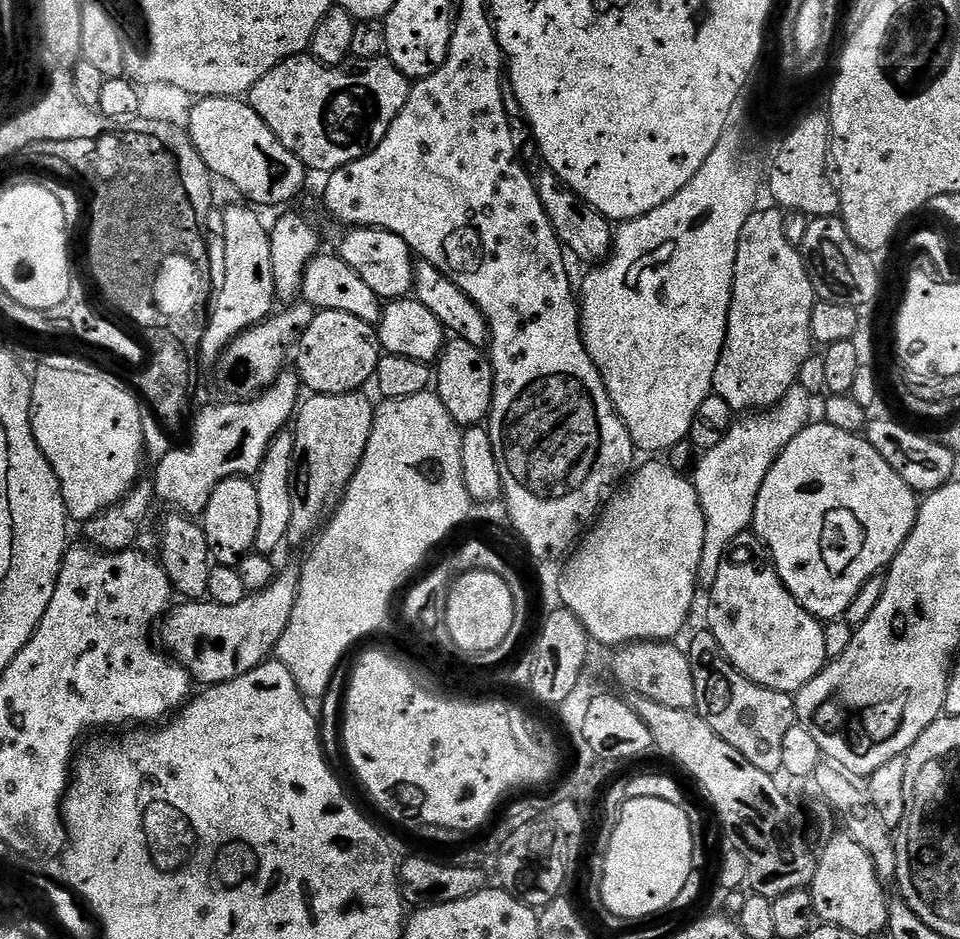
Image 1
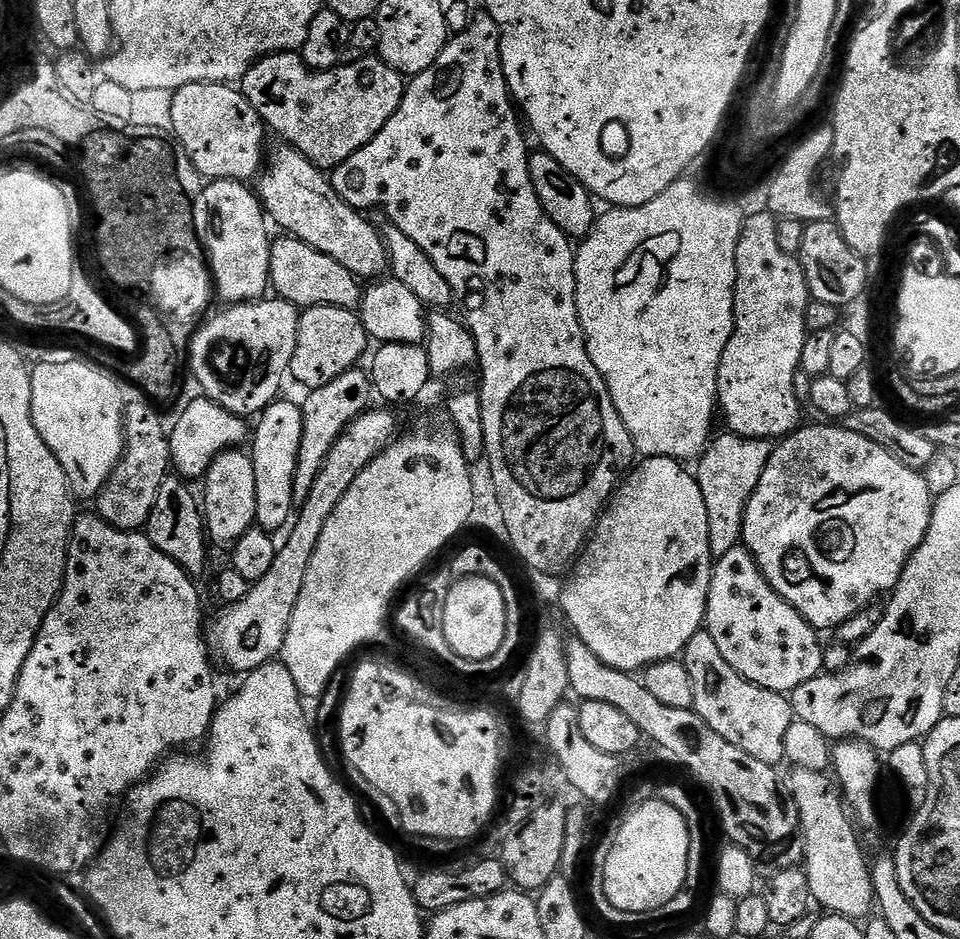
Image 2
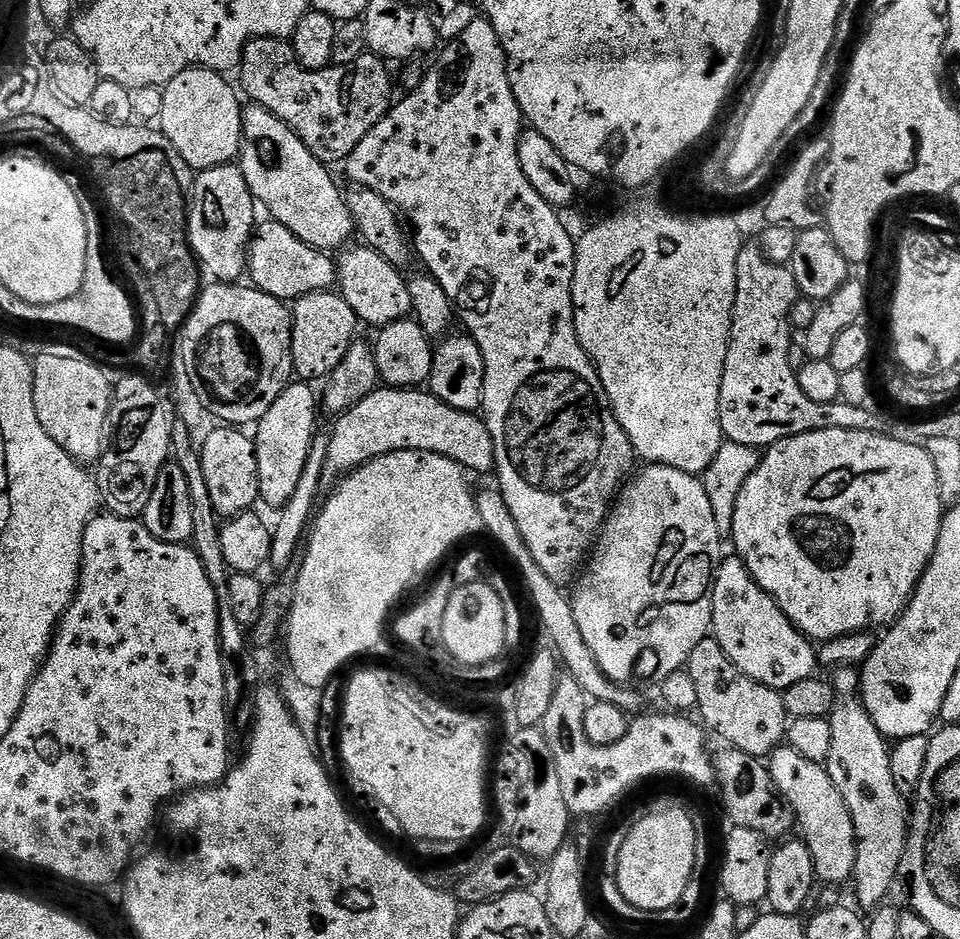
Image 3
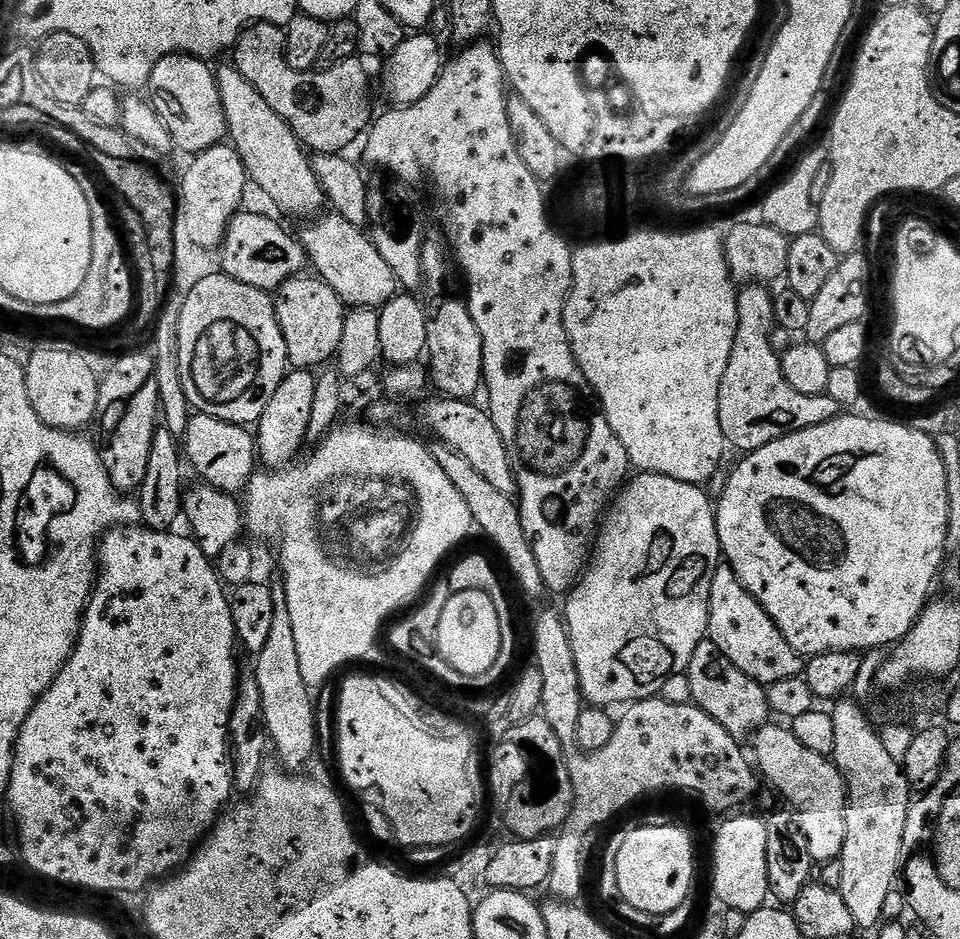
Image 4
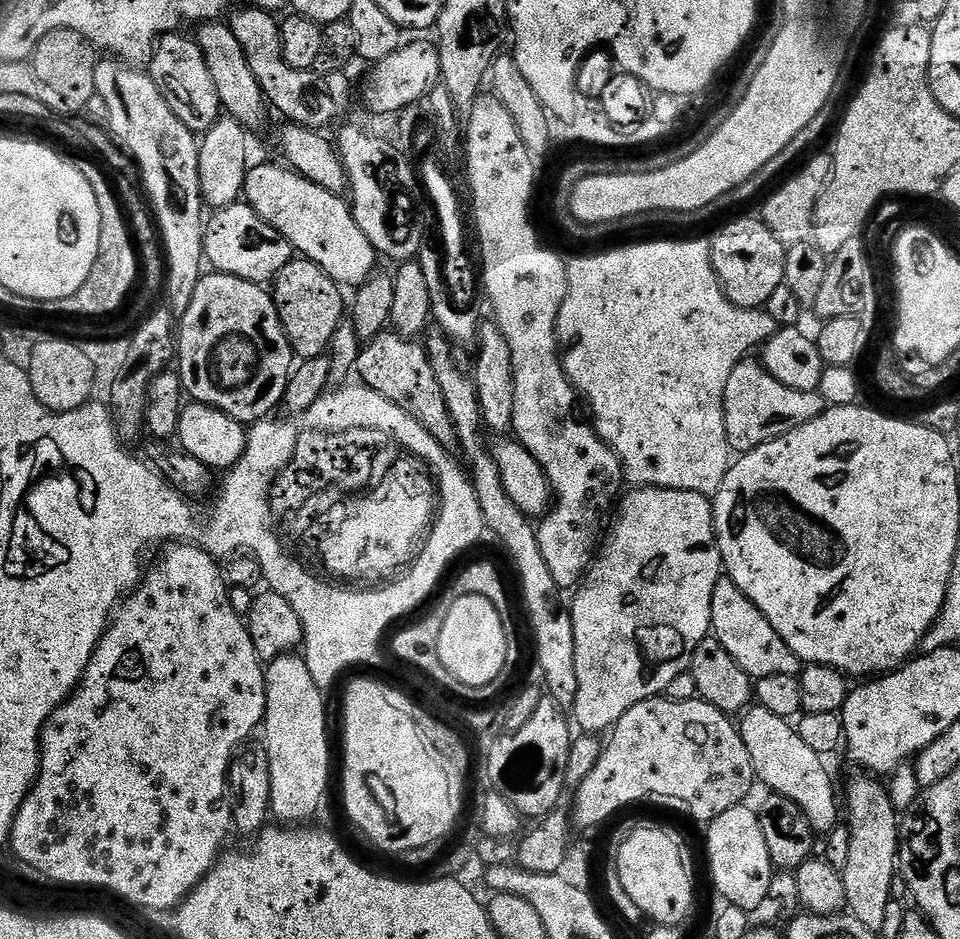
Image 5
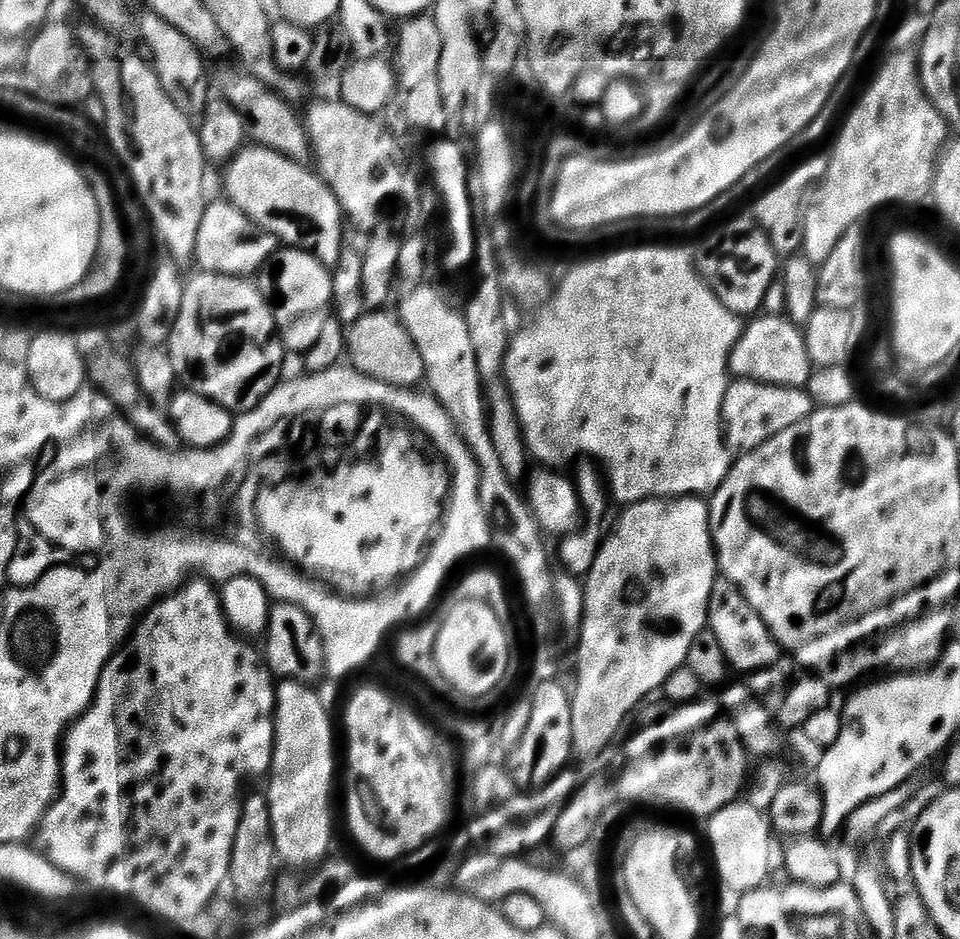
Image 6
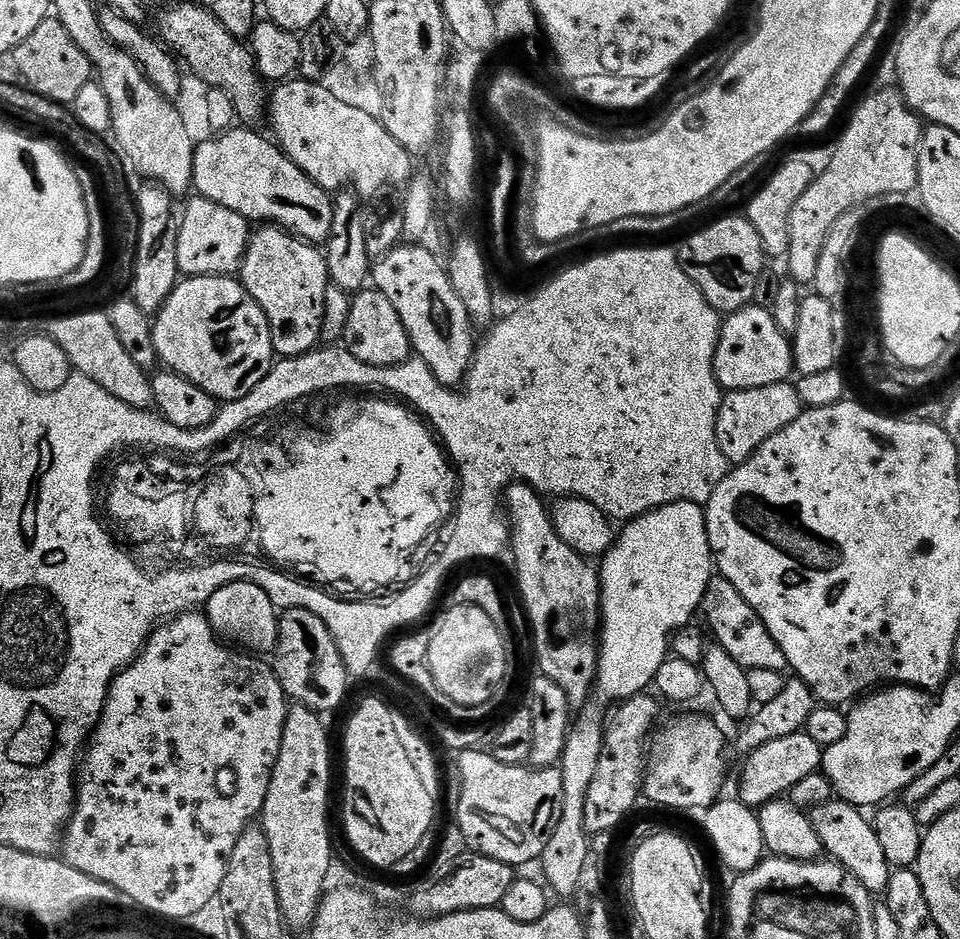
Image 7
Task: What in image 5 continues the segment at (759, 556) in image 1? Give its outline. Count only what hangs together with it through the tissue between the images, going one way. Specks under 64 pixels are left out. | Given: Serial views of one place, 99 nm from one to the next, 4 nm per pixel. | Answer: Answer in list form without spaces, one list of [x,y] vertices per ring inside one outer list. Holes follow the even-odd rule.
[[[722,578],[714,586],[712,599],[712,627],[711,635],[732,655],[738,667],[746,675],[756,680],[770,678],[770,674],[786,674],[799,677],[802,671],[802,661],[789,650],[784,639],[770,626],[768,619],[738,590],[736,583]]]

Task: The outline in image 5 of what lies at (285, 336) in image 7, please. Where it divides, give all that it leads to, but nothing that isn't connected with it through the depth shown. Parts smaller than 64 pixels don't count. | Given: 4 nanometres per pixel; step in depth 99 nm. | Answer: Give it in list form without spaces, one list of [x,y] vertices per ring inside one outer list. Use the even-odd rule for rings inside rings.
[[[294,258],[278,273],[274,281],[274,287],[271,289],[270,295],[272,301],[276,303],[284,333],[290,342],[293,353],[301,361],[325,355],[329,351],[335,331],[338,330],[340,322],[346,316],[346,296],[344,300],[343,294],[340,293],[343,292],[341,285],[335,284],[313,260]]]

